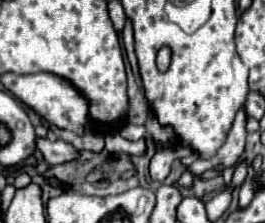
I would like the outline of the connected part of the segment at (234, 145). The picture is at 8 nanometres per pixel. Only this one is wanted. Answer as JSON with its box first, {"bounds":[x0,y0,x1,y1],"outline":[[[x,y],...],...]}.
{"bounds":[189,108,247,174],"outline":[[[241,108],[237,112],[237,116],[235,116],[233,128],[231,128],[225,144],[217,150],[217,154],[211,156],[211,158],[207,158],[207,160],[203,160],[203,158],[195,160],[189,166],[189,170],[193,174],[203,174],[207,170],[219,170],[219,172],[223,172],[225,168],[237,166],[239,160],[241,160],[241,156],[243,156],[243,152],[245,152],[245,136],[247,136],[247,132],[245,132],[245,120],[247,120],[247,114],[245,114],[245,108]]]}

